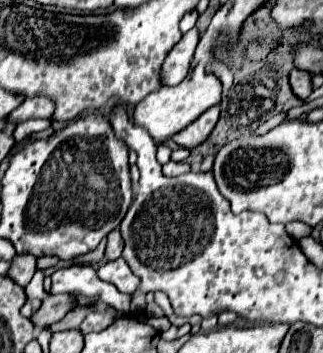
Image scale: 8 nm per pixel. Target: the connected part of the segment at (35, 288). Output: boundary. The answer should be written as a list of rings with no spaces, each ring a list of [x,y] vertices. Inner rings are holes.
[[[36,269],[36,272],[32,278],[32,281],[25,287],[25,292],[28,299],[44,300],[49,293],[44,290],[44,271]]]

